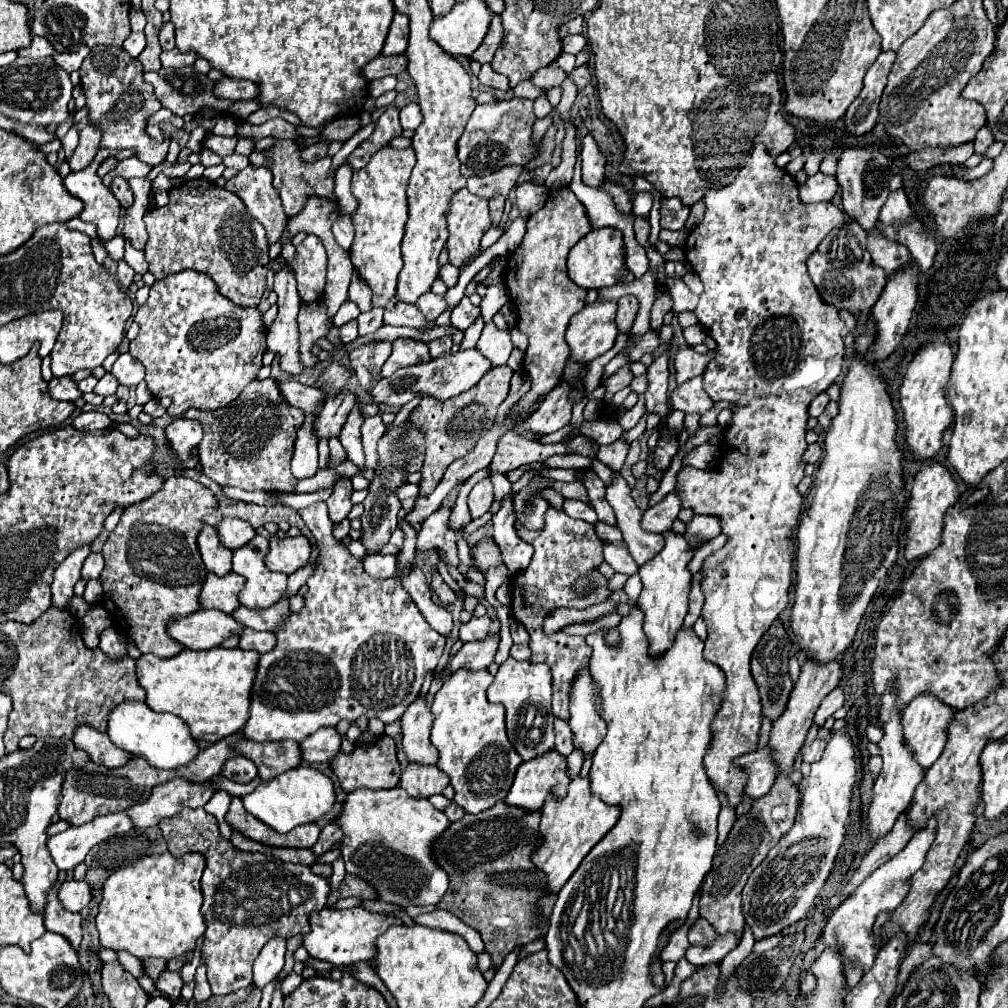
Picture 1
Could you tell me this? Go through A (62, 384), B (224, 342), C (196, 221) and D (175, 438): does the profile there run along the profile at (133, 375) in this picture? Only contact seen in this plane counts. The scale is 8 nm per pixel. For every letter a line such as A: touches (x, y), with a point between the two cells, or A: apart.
A: apart
B: touches (140, 362)
C: apart
D: apart

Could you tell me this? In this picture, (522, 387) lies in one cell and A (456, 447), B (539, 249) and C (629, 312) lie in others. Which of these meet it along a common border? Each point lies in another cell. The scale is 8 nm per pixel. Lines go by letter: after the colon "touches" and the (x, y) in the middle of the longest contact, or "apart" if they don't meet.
A: touches (505, 397)
B: touches (527, 390)
C: apart

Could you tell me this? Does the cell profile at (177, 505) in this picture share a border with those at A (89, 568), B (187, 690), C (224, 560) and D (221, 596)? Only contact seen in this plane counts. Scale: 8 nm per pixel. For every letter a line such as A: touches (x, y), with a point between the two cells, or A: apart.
A: touches (103, 564)
B: touches (163, 657)
C: touches (199, 550)
D: touches (201, 590)

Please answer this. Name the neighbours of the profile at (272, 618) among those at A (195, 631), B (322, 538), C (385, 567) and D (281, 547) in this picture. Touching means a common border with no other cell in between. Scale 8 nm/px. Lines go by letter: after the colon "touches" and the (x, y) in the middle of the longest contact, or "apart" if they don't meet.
A: touches (238, 621)
B: touches (284, 623)
C: apart
D: apart

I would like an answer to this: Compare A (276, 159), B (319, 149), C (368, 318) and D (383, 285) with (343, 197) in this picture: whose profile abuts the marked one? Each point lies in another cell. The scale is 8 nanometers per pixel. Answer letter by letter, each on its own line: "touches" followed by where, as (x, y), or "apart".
A: touches (333, 184)
B: apart
C: apart
D: touches (352, 194)

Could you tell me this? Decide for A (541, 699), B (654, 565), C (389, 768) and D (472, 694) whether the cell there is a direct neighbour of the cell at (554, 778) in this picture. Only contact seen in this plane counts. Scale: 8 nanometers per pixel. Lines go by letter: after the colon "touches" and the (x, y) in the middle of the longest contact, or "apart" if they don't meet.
A: touches (539, 756)
B: apart
C: apart
D: touches (512, 781)

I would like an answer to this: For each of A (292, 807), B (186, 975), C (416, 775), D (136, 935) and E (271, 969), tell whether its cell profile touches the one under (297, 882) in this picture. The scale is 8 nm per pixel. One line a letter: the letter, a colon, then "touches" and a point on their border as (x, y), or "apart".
A: apart
B: touches (201, 949)
C: apart
D: touches (199, 882)
E: touches (259, 952)

